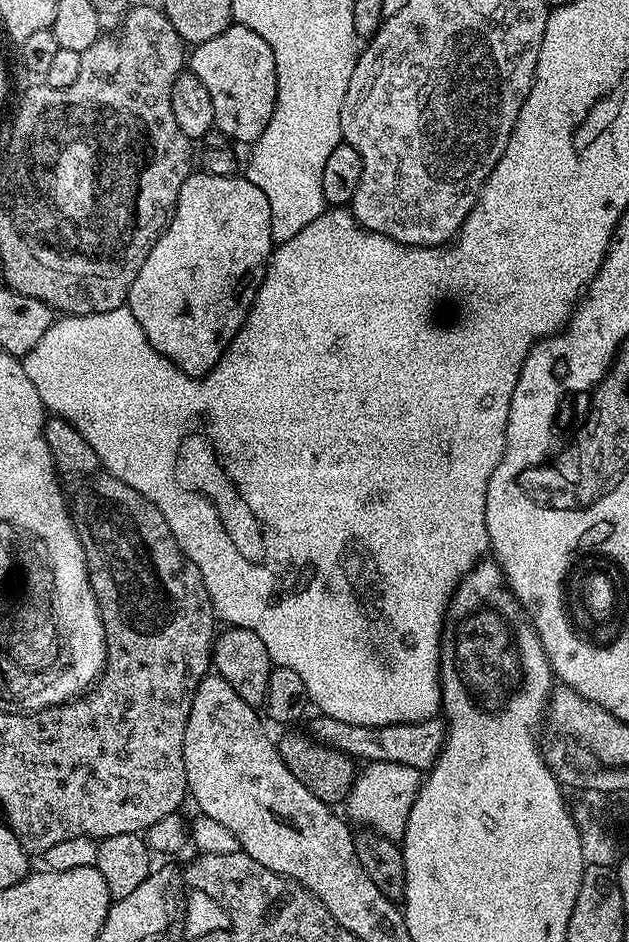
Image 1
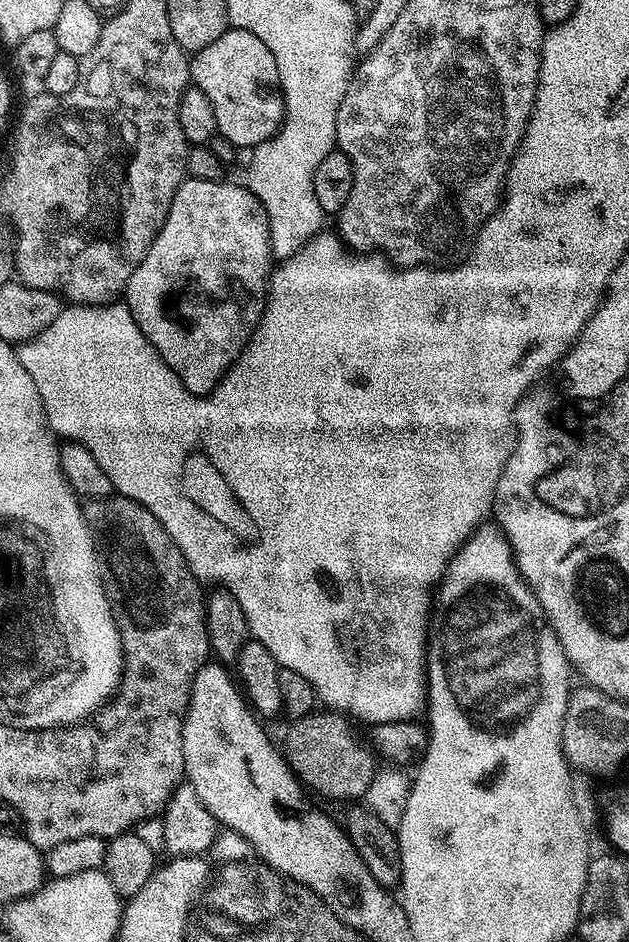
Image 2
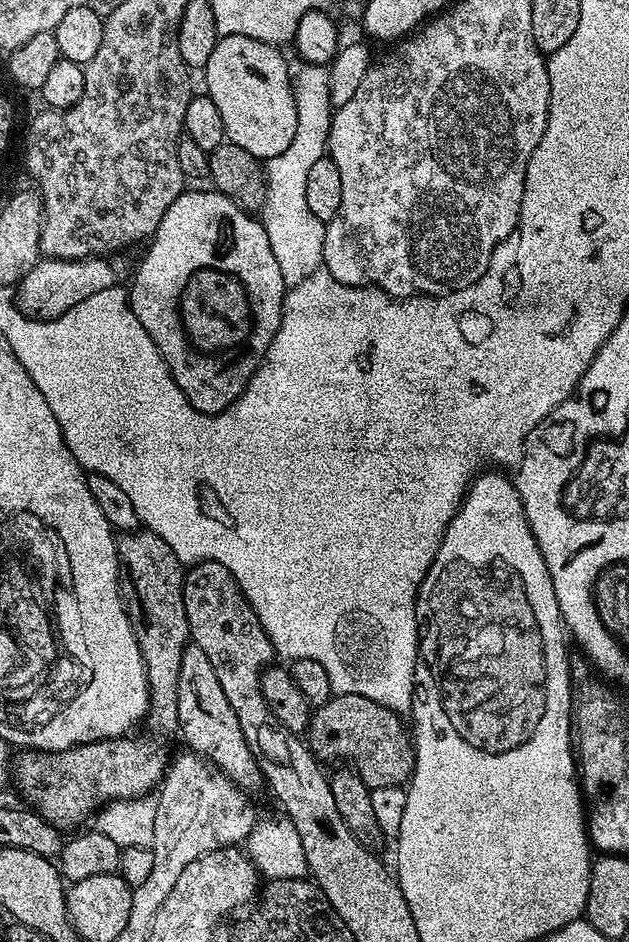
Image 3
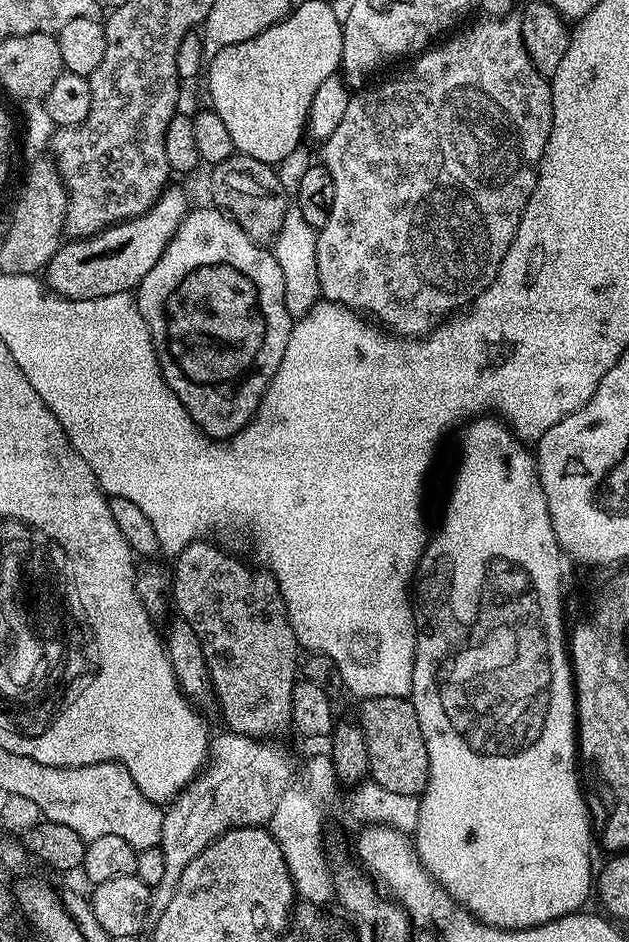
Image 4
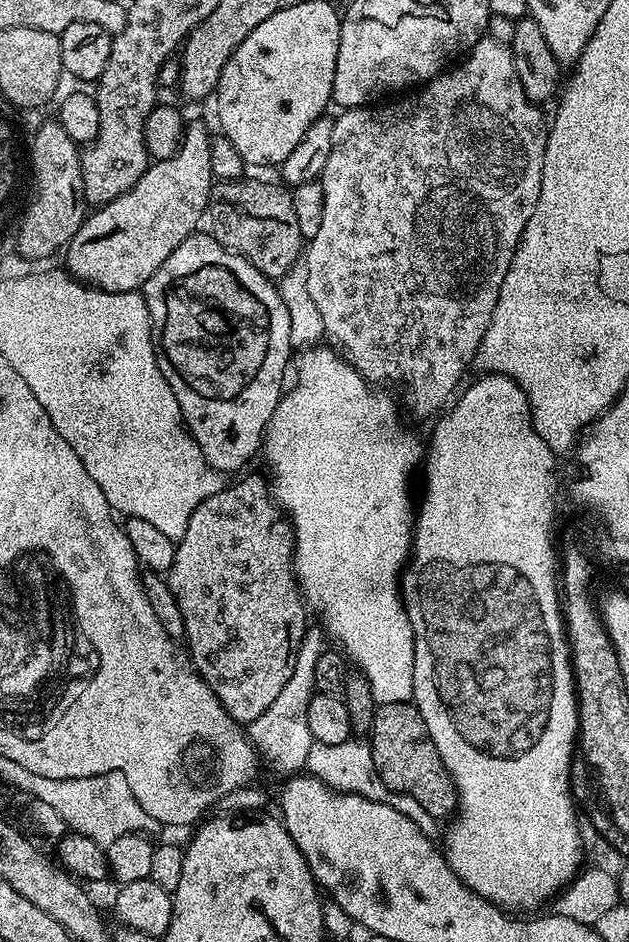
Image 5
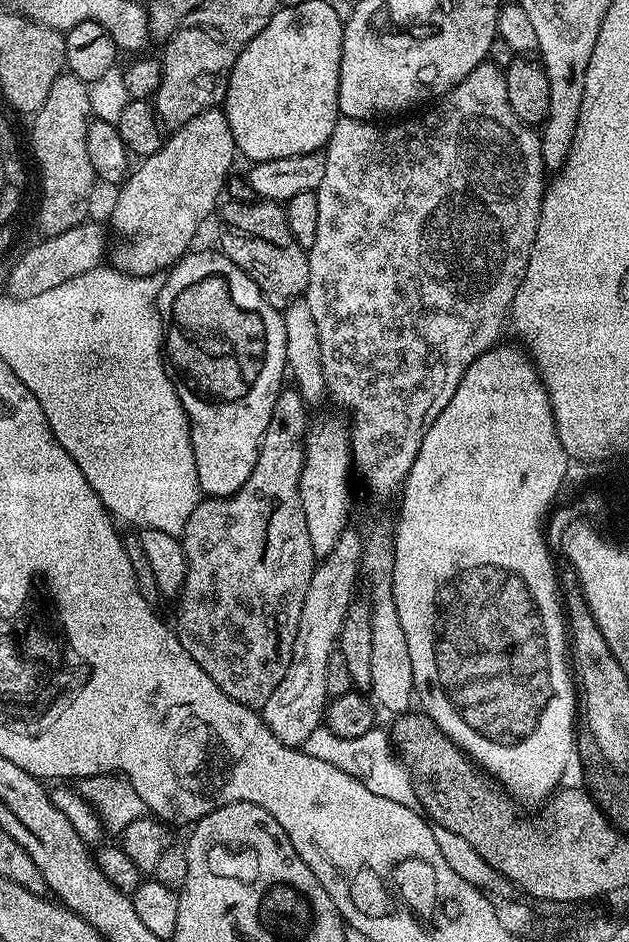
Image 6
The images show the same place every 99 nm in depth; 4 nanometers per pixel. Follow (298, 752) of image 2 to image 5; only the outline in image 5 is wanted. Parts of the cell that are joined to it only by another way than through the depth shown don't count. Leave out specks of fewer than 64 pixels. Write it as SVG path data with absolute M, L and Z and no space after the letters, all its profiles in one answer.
M415 703L380 704L373 716L370 747L374 766L388 790L401 792L422 802L424 809L439 822L447 821L457 811L456 784L446 770Z

